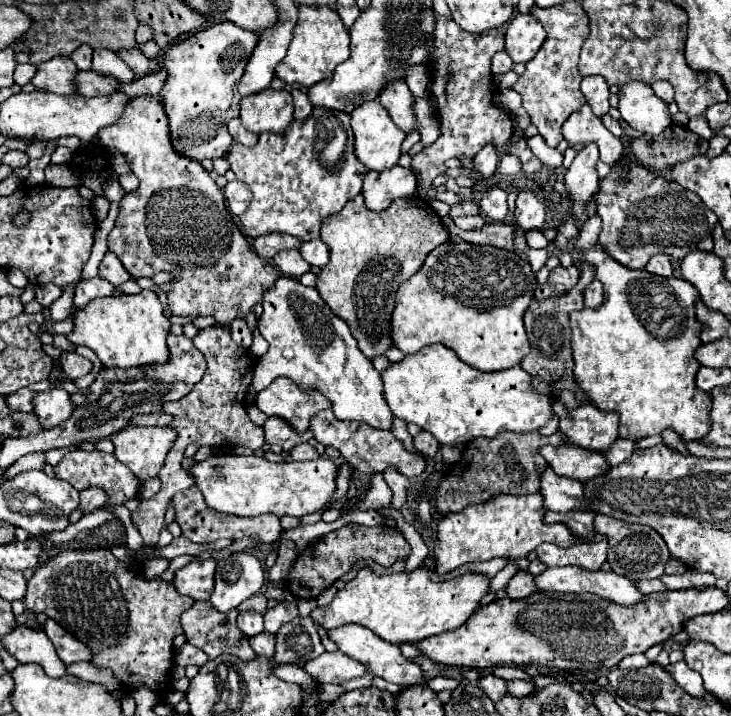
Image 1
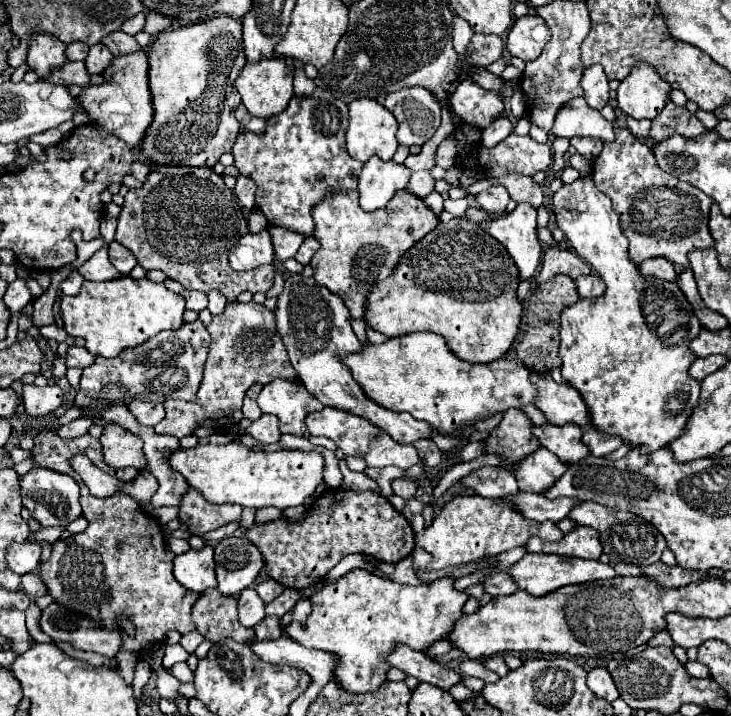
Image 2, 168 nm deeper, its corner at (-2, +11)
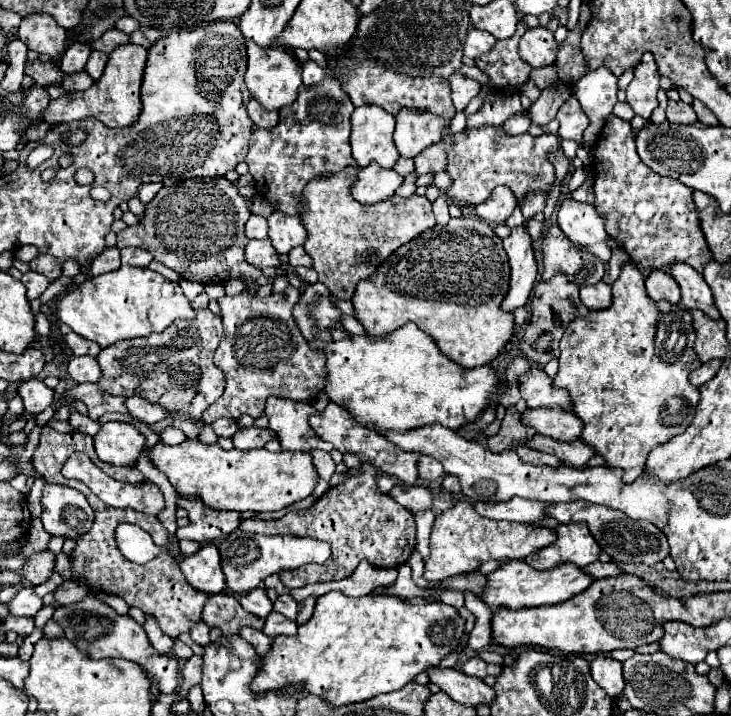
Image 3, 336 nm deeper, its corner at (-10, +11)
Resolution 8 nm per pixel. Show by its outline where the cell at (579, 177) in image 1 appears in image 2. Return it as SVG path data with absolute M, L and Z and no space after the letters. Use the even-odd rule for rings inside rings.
M590 174L584 180L562 186L552 196L552 212L574 252L586 260L606 284L604 296L579 299L560 316L562 378L580 392L594 430L618 436L624 444L640 448L642 454L664 448L670 440L682 434L688 420L686 408L694 410L698 404L700 382L694 382L688 376L688 368L696 360L694 352L690 352L690 342L702 328L700 320L696 318L690 302L676 288L676 282L640 276L638 266L634 266L628 258L628 240L618 226L612 202L606 194L598 192L594 184L590 184Z

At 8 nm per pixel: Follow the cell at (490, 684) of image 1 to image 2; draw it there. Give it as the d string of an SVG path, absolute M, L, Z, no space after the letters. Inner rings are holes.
M464 660L460 664L460 672L466 674L466 676L482 678L484 682L496 682L498 680L498 674L494 674L492 670L488 670L480 660Z

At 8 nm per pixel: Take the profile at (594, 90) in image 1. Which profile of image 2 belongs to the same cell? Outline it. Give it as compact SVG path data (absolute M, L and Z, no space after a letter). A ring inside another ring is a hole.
M594 64L584 70L582 90L584 90L584 100L590 108L604 108L606 106L610 88L608 88L608 78L606 78L600 64Z

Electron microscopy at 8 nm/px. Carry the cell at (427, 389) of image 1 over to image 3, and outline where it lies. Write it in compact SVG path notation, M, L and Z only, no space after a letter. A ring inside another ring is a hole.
M414 322L394 330L386 336L350 336L350 332L334 330L334 342L324 348L326 352L326 394L332 402L346 408L360 424L374 426L382 430L412 430L426 424L442 424L450 430L460 430L462 426L474 422L490 404L490 398L500 392L502 380L498 372L490 366L462 368L454 360L442 354L436 342L426 336Z

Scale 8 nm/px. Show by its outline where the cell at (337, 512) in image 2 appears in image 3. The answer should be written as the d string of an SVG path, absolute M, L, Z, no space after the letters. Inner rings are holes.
M370 464L360 466L362 474L358 478L348 478L346 482L330 488L316 504L302 512L288 512L278 520L242 520L240 530L252 534L290 534L290 536L308 536L322 542L328 542L332 556L326 564L308 564L294 568L290 572L280 572L280 580L286 588L300 588L316 582L342 580L354 572L354 568L366 558L374 566L400 566L408 562L410 554L416 548L416 524L410 510L402 508L388 494L382 494L376 486L376 468Z

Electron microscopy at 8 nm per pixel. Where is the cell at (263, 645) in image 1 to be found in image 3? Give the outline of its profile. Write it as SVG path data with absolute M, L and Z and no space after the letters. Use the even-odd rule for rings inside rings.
M270 612L268 618L266 618L266 622L264 622L264 628L262 628L262 632L264 632L266 636L270 636L270 638L276 638L278 634L288 634L288 636L292 636L296 630L298 630L296 622L294 622L294 620L286 620L286 618L284 618L282 614L278 614L278 612Z

